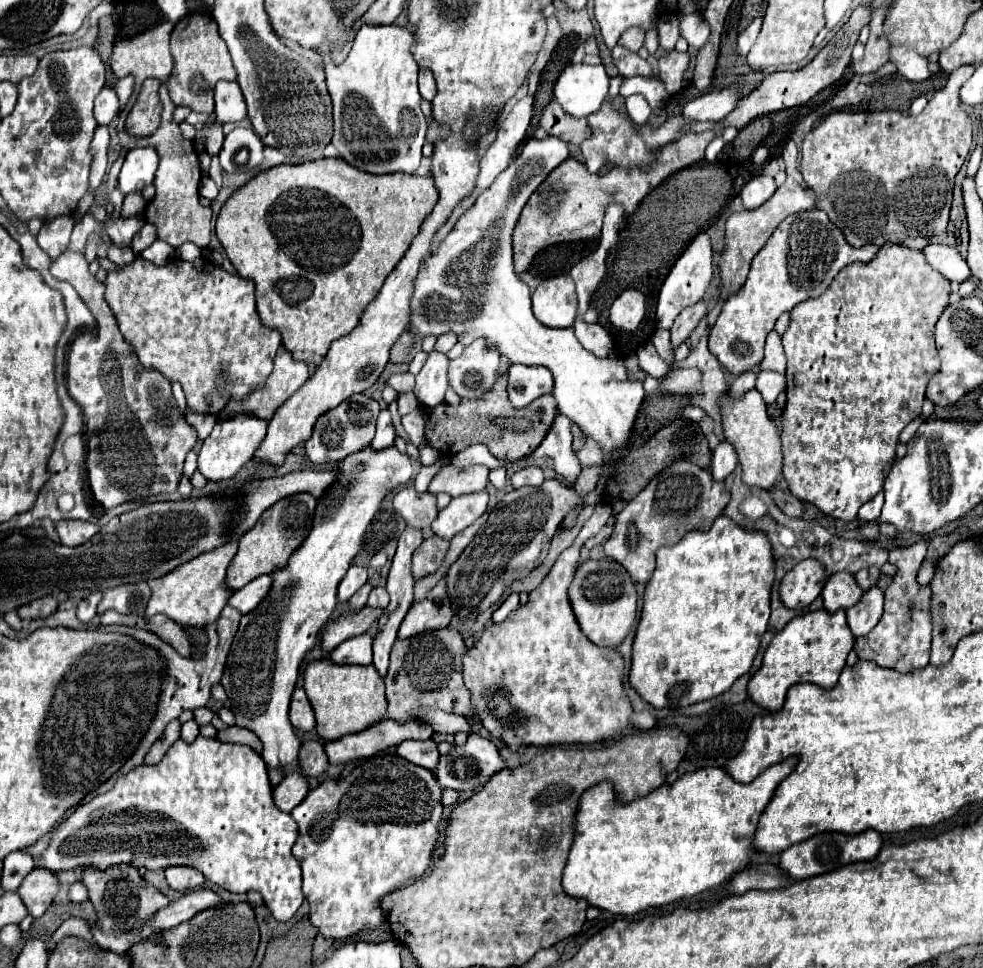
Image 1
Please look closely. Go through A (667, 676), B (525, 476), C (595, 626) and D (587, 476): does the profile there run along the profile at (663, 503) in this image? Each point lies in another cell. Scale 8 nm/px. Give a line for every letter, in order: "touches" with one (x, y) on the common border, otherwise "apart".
A: touches (676, 543)
B: apart
C: touches (622, 567)
D: apart

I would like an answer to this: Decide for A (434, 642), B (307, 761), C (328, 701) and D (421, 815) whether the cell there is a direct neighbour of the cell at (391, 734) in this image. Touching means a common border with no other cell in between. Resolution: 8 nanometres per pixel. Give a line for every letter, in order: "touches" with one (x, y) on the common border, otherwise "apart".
A: touches (399, 721)
B: touches (326, 753)
C: touches (355, 733)
D: touches (370, 757)

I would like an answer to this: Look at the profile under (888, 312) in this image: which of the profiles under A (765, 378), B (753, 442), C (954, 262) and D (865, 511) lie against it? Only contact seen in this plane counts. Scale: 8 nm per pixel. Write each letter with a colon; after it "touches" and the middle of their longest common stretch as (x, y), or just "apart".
A: touches (785, 382)
B: touches (782, 452)
C: touches (933, 267)
D: touches (866, 501)

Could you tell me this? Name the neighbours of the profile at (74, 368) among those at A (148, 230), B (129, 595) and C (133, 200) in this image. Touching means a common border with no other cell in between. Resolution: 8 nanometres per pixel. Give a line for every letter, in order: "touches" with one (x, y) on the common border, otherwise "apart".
A: apart
B: apart
C: apart

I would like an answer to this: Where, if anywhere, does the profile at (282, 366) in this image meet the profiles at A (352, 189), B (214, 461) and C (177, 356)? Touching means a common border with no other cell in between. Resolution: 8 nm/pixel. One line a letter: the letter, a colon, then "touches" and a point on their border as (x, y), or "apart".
A: touches (292, 356)
B: touches (244, 414)
C: touches (265, 381)

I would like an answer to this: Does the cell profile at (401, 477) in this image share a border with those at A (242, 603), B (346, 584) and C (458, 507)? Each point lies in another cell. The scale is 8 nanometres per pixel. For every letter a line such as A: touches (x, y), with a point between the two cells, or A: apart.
A: touches (263, 597)
B: touches (339, 581)
C: apart

